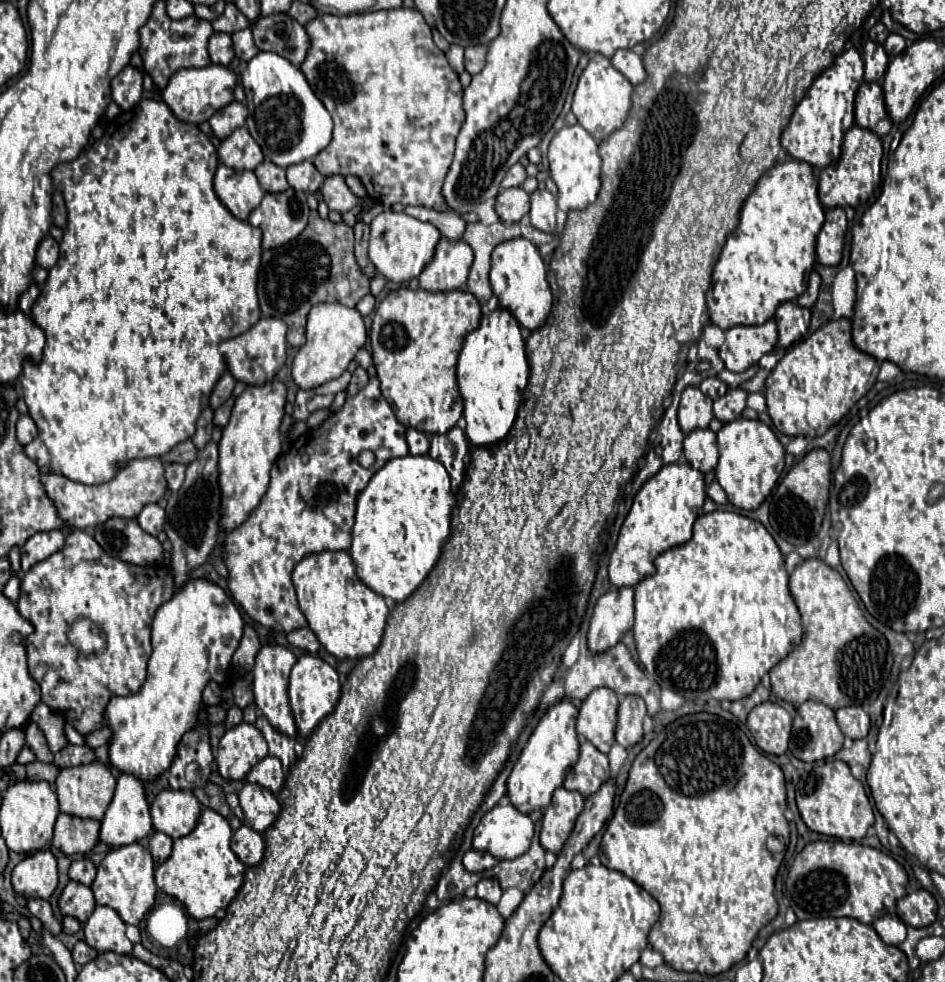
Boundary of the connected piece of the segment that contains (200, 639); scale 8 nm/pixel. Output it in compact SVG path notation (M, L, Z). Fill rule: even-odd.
M190 579L156 611L146 681L134 695L112 697L104 709L106 727L112 731L108 759L114 769L148 783L172 765L182 735L196 725L204 687L212 679L220 685L226 683L242 629L244 621L236 605L206 579Z

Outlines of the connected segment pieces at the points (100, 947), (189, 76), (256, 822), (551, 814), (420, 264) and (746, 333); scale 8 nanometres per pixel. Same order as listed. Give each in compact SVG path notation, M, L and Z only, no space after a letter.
M96 907L84 925L86 943L96 951L114 951L120 955L132 953L132 943L126 937L126 923L110 907Z
M208 65L200 69L180 69L176 71L176 75L172 75L168 85L162 89L162 101L168 103L168 107L172 107L172 113L176 115L176 119L198 125L234 99L232 95L234 85L236 85L236 75L222 65Z
M244 783L238 791L238 799L244 811L244 823L258 833L264 833L280 813L276 795L256 783Z
M558 787L552 795L550 805L544 809L540 831L542 847L552 853L560 853L582 809L584 809L584 797L578 791Z
M384 211L370 223L370 261L386 279L404 283L420 275L426 263L434 257L434 247L440 241L440 231L432 223L396 211Z
M770 319L764 325L736 325L726 333L726 341L720 349L720 359L730 371L746 371L758 359L770 353L778 343L776 321Z

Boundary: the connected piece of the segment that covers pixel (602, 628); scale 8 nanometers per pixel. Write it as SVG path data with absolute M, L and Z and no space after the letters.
M622 587L602 595L588 627L588 649L604 653L622 641L634 623L634 589Z

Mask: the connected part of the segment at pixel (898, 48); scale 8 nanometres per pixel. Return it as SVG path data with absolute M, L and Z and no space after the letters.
M890 33L888 39L886 39L886 43L884 43L884 49L886 49L888 57L896 57L898 53L904 51L904 47L906 47L904 37L900 37L900 35L896 35L896 33Z

